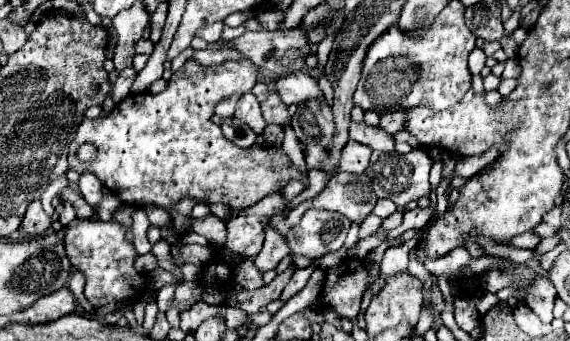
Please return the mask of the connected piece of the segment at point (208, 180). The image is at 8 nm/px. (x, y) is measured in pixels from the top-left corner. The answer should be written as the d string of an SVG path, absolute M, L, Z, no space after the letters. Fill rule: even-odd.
M194 58L188 60L178 72L172 74L168 86L160 94L130 94L126 100L116 104L116 108L108 114L108 118L84 120L76 132L74 142L70 144L68 164L72 170L80 174L92 170L104 186L118 194L122 202L144 206L156 204L160 208L170 208L178 200L186 196L194 196L204 204L222 202L230 208L244 210L254 206L264 196L272 194L274 190L282 190L292 178L300 180L308 186L308 178L300 176L300 172L292 166L288 156L280 148L238 148L232 144L220 130L220 126L212 124L214 106L236 92L248 92L258 80L258 68L250 60L226 60L218 66L202 66ZM90 142L96 148L96 158L92 162L78 160L78 148Z

